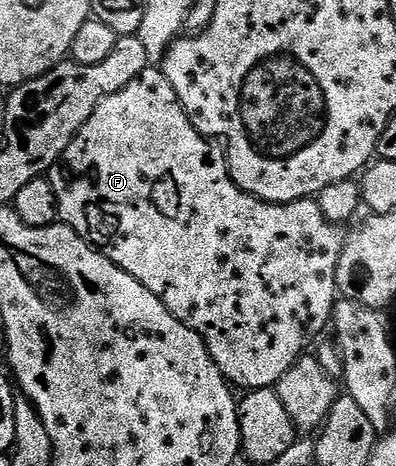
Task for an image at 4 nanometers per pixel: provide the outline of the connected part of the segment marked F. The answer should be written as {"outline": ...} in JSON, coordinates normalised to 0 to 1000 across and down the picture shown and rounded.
{"outline":[[[376,144],[348,161],[308,195],[258,212],[247,230],[217,255],[217,264],[197,281],[197,290],[167,315],[167,324],[141,343],[126,365],[126,386],[141,421],[141,455],[159,481],[179,487],[192,502],[220,517],[235,534],[245,534],[268,556],[278,556],[308,582],[338,590],[359,616],[389,624],[399,642],[424,665],[470,702],[480,702],[520,736],[540,779],[561,796],[566,815],[583,822],[598,837],[634,839],[639,835],[684,835],[702,826],[705,815],[737,788],[750,773],[770,764],[778,730],[798,723],[821,704],[831,704],[838,687],[838,667],[848,661],[854,622],[848,618],[848,567],[864,547],[864,530],[874,515],[874,500],[841,474],[828,474],[823,461],[813,461],[813,444],[793,427],[735,431],[720,440],[705,440],[689,431],[664,431],[636,423],[621,410],[611,410],[586,388],[576,371],[576,341],[563,318],[543,320],[538,305],[515,294],[480,264],[475,249],[465,245],[460,221],[429,187],[429,170],[402,146]]]}

